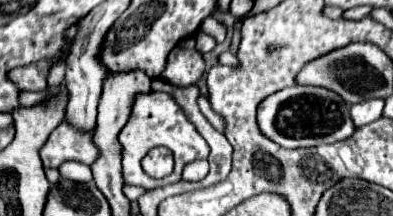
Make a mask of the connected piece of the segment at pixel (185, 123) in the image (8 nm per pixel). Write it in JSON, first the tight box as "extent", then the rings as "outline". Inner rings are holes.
{"extent":[120,93,208,189],"outline":[[[146,93],[146,95],[136,95],[132,115],[126,123],[126,127],[120,133],[120,143],[122,143],[122,169],[124,169],[124,179],[128,185],[138,185],[144,189],[154,189],[154,187],[164,187],[170,183],[180,181],[182,169],[186,163],[196,161],[196,159],[206,159],[208,157],[208,145],[202,141],[200,133],[190,125],[190,121],[184,117],[180,107],[174,103],[174,99],[166,93]],[[156,145],[164,145],[174,153],[174,173],[168,175],[166,179],[152,179],[148,173],[142,169],[142,159],[150,149]]]}

